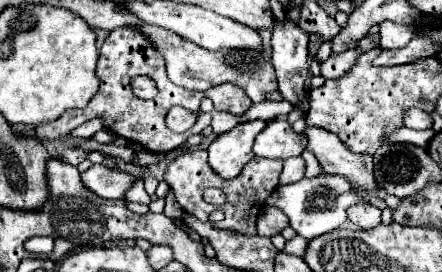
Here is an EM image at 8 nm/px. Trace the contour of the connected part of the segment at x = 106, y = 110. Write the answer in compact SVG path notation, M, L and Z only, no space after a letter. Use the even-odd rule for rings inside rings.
M122 26L116 28L108 34L106 42L100 48L100 58L98 58L98 70L96 70L98 78L100 78L100 90L96 92L96 96L88 102L86 108L74 108L64 112L60 118L56 118L54 122L48 124L40 124L34 128L36 138L38 140L58 140L70 134L70 130L78 128L80 124L94 120L94 118L102 118L104 128L110 130L116 136L122 136L130 142L140 144L144 150L154 152L154 154L166 154L172 152L174 148L182 146L190 136L200 134L208 124L210 124L210 114L200 112L200 102L202 98L210 98L214 102L216 110L224 110L224 112L232 112L232 114L242 114L244 110L248 110L252 106L252 100L248 100L246 92L236 86L236 84L220 84L214 86L206 92L192 92L192 90L184 90L184 88L176 88L176 84L172 84L166 76L166 62L164 56L158 52L158 48L154 46L154 42L150 38L144 36L142 30L132 28L132 26ZM134 76L148 76L156 82L158 86L158 96L152 100L142 100L136 98L132 94L132 86L130 80ZM172 106L184 106L192 112L198 112L198 122L184 134L176 134L166 126L166 114Z

